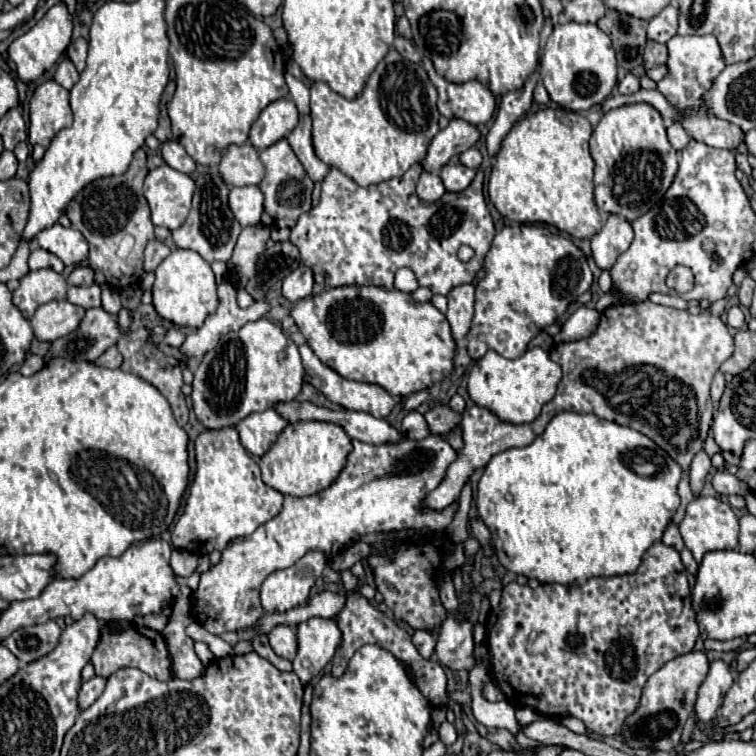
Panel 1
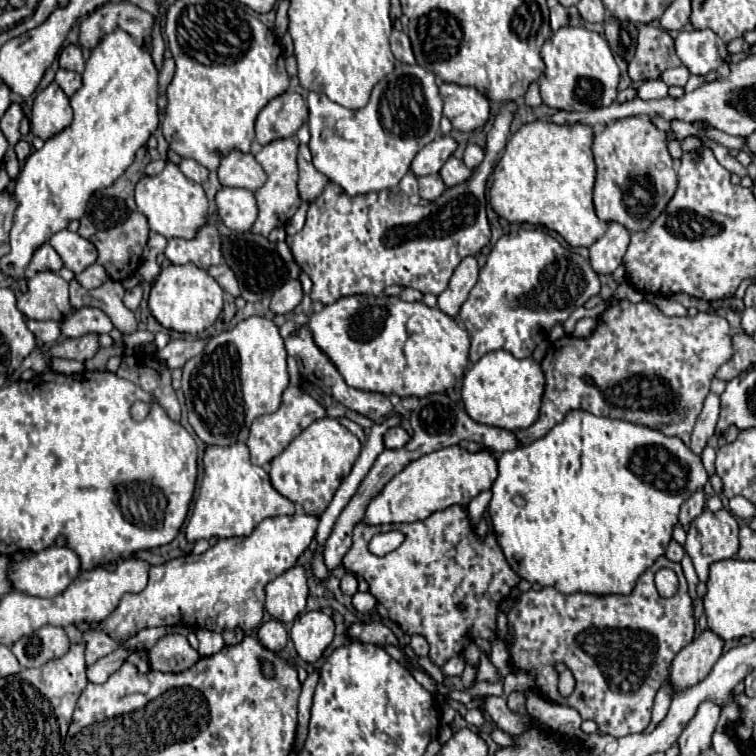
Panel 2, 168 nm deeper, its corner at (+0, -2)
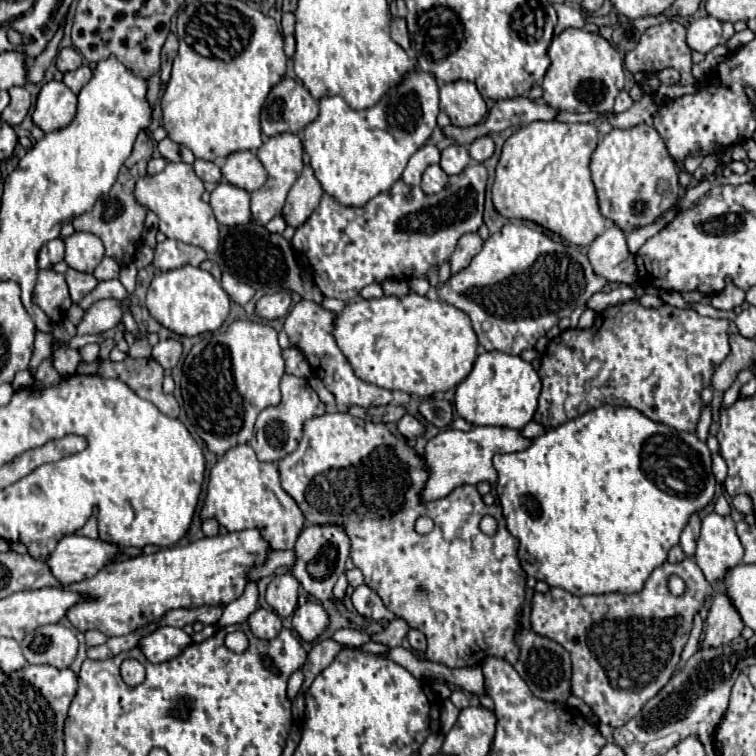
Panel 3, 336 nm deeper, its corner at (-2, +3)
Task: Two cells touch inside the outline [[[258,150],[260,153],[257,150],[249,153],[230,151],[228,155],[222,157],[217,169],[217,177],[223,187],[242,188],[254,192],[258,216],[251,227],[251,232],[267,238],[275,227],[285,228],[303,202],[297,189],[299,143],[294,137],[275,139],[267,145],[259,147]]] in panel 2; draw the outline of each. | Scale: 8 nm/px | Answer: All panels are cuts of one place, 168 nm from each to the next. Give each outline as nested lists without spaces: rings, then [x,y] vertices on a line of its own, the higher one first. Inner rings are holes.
[[[295,138],[275,139],[267,145],[259,147],[260,153],[254,151],[256,161],[260,163],[262,169],[266,173],[267,180],[262,187],[254,191],[256,206],[258,209],[257,219],[251,227],[251,232],[268,237],[275,227],[285,228],[290,218],[300,208],[303,201],[297,189],[299,179],[299,168],[297,165],[297,157],[299,152],[299,143]]]
[[[230,151],[222,157],[217,172],[219,183],[223,187],[248,189],[252,192],[257,191],[267,180],[264,169],[256,161],[254,151]]]

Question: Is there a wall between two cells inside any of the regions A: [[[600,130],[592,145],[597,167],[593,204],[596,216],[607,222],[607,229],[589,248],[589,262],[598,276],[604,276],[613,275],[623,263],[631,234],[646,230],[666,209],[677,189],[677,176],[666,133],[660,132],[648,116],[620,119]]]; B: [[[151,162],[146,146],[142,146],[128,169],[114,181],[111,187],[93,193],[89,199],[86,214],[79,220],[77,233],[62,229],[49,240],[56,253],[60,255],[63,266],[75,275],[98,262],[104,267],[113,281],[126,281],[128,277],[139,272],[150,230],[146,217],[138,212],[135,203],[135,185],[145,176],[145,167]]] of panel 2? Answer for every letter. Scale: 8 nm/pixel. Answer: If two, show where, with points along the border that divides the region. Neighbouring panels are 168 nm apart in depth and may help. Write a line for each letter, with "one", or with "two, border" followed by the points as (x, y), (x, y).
A: two, border (607, 222), (619, 222), (630, 234)
B: two, border (77, 233), (86, 238), (95, 247), (97, 261)

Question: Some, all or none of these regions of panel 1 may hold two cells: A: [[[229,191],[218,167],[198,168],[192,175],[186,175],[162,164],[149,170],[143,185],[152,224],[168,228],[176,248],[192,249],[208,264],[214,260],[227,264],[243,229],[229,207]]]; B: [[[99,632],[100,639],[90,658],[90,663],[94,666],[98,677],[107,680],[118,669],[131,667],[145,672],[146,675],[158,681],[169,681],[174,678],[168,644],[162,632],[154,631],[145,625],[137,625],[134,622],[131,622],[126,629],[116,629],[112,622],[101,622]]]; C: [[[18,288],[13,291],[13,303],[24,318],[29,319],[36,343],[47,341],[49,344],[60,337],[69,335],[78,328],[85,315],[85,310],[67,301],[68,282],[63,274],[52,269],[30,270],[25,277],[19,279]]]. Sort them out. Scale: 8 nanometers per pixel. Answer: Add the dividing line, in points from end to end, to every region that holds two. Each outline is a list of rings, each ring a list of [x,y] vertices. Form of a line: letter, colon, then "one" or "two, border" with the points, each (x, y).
A: two, border (192, 175), (194, 189), (188, 213), (181, 224), (170, 231)
B: one
C: two, border (66, 300), (54, 299), (45, 302), (33, 313), (30, 320)

